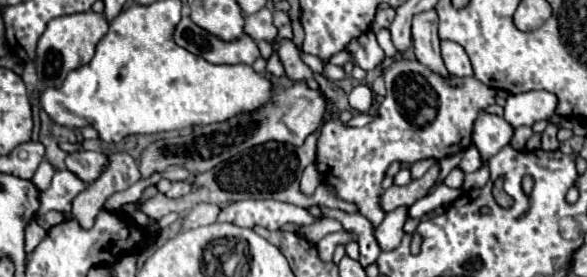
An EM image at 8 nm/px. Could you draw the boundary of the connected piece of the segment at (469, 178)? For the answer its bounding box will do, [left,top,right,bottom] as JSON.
[463,165,489,191]

